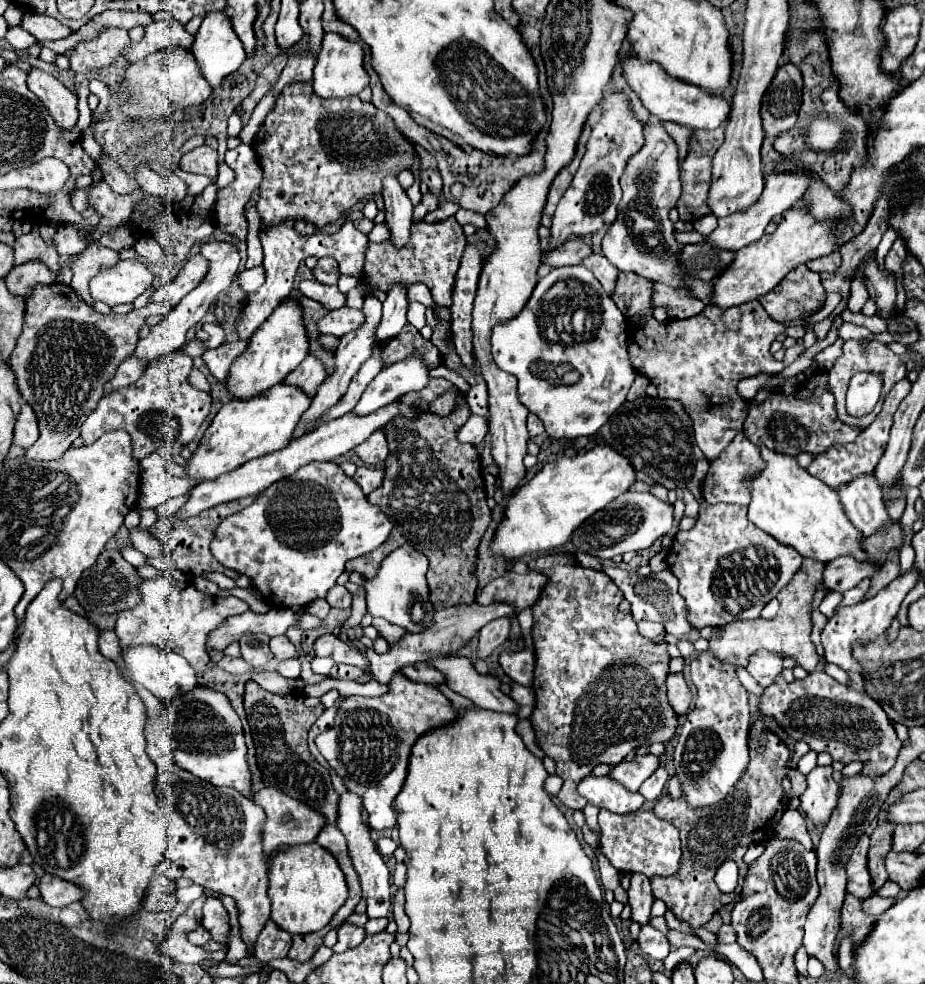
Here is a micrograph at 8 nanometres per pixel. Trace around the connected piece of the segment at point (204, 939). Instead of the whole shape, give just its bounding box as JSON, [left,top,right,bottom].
[187,924,210,947]

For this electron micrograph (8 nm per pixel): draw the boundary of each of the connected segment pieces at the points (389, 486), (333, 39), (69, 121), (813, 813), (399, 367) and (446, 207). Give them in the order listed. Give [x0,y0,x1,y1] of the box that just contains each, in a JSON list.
[[347,396,491,610],[313,32,369,98],[27,68,77,130],[801,766,839,824],[355,356,429,414],[423,201,460,223]]

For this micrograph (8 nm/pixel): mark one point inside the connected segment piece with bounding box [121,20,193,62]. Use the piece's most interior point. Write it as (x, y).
(158, 35)

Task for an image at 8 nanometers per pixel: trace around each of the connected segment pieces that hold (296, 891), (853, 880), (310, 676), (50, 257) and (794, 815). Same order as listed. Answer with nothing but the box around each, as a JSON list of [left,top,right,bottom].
[[269,842,347,934],[847,836,875,900],[300,656,326,685],[13,226,59,272],[777,808,813,848]]

